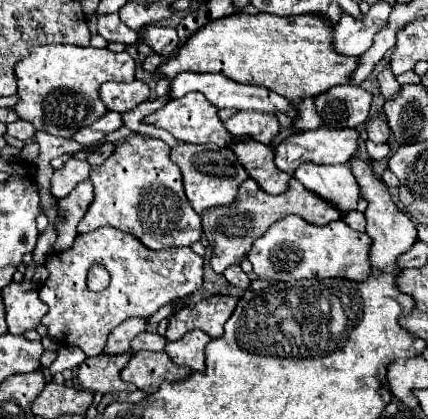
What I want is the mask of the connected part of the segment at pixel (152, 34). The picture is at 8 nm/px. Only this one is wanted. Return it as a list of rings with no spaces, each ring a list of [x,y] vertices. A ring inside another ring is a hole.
[[[148,26],[142,30],[144,42],[158,54],[170,56],[178,48],[178,34],[168,26]]]

